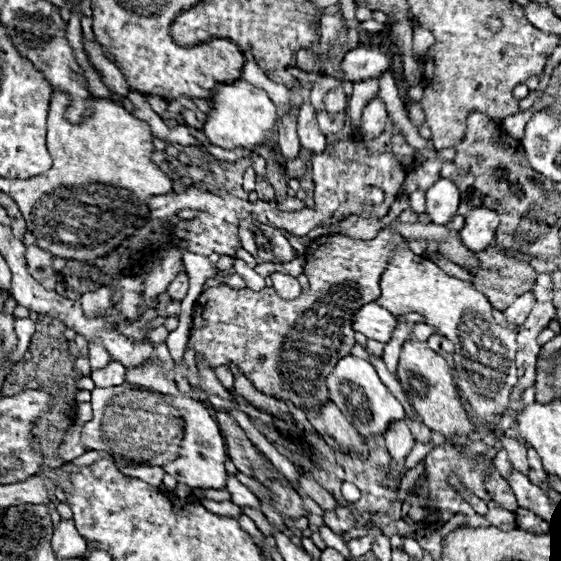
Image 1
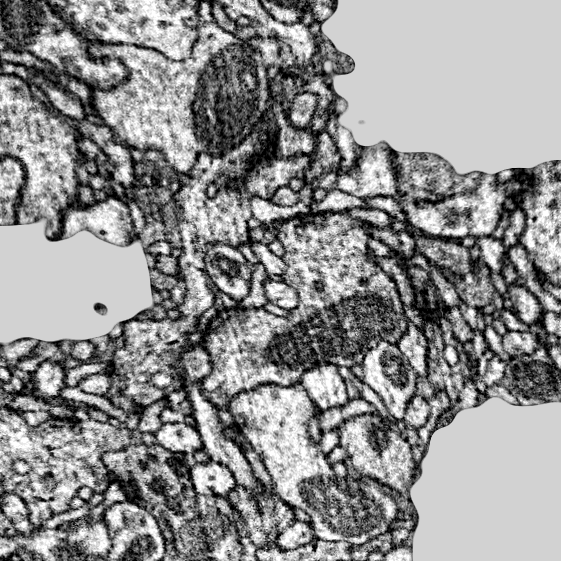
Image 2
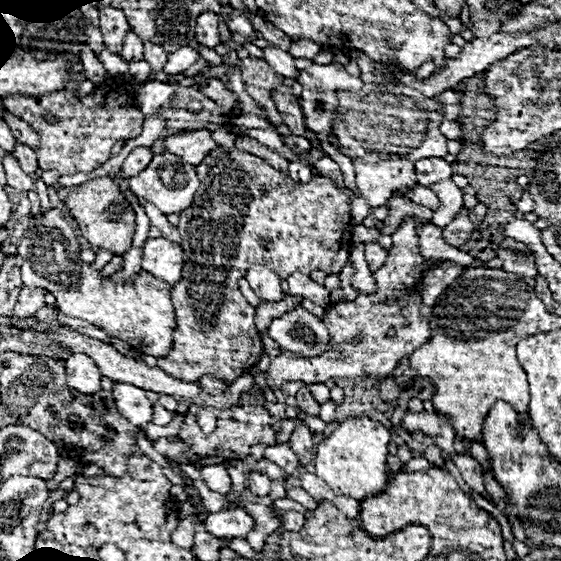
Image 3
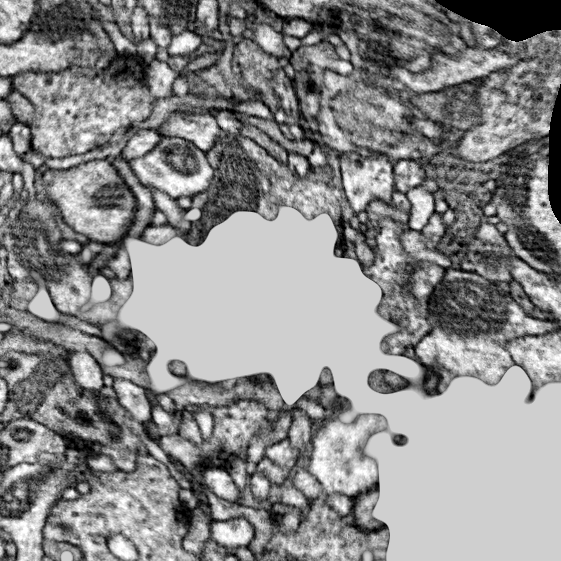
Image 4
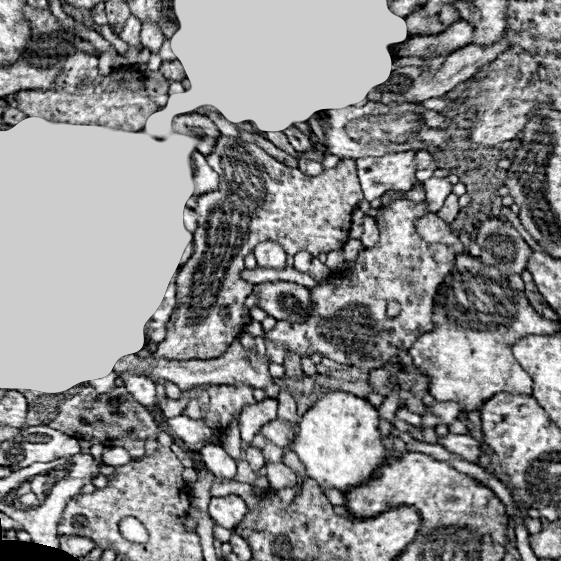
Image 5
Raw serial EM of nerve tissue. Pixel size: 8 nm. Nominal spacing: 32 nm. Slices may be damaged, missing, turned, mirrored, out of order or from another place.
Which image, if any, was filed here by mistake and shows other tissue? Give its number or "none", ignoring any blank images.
none

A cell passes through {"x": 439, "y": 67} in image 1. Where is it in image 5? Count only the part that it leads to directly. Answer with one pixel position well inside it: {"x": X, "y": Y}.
{"x": 149, "y": 488}

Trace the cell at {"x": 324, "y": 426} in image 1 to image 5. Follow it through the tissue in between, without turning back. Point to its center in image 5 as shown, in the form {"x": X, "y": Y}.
{"x": 196, "y": 130}

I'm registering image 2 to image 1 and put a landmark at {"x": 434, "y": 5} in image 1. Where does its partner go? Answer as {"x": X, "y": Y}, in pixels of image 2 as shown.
{"x": 0, "y": 424}

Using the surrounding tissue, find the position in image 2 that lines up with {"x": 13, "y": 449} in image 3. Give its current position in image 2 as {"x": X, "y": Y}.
{"x": 140, "y": 546}

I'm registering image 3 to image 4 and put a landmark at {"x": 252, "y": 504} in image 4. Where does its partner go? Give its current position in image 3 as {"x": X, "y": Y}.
{"x": 251, "y": 498}

